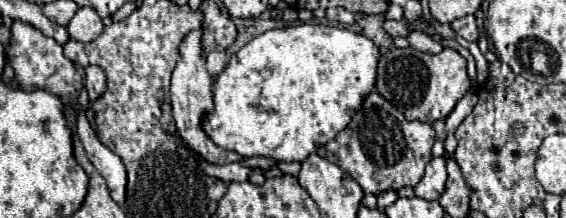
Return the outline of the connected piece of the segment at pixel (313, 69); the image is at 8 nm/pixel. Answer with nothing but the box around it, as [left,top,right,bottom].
[203,24,379,162]

